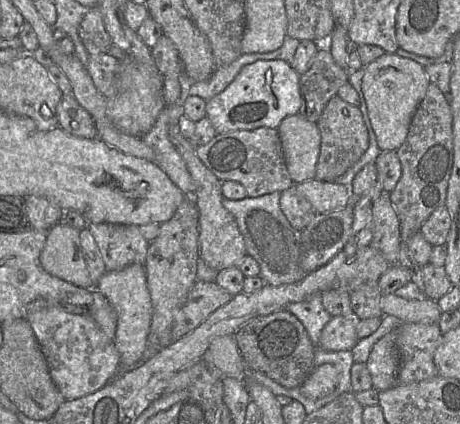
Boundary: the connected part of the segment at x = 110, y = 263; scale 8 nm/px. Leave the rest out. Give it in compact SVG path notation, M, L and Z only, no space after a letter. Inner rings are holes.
M87 223L97 244L106 271L117 271L131 264L145 264L148 242L137 225Z

